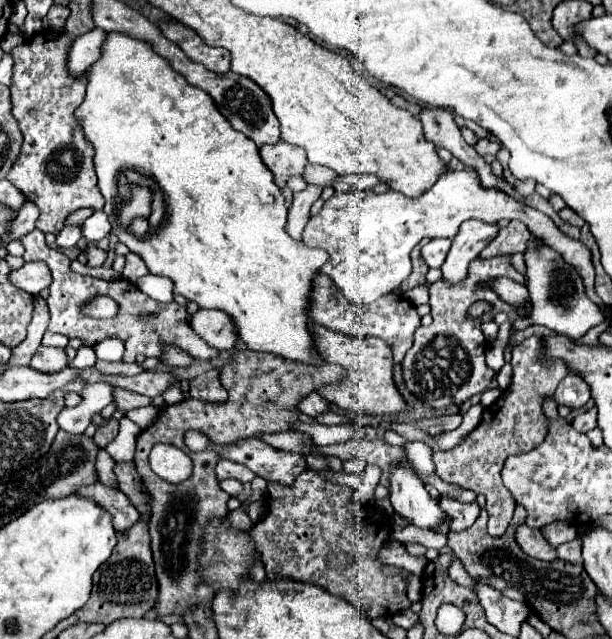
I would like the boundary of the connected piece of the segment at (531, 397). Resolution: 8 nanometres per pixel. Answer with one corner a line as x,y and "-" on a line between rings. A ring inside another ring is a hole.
528,337
518,347
512,349
512,383
508,389
500,395
496,403
484,409
480,425
466,435
462,443
448,451
436,451
434,461
434,473
450,483
458,485
462,489
472,489
476,493
482,493
486,497
486,511
488,511
488,533
492,537
500,537
504,529
508,529
516,501
512,493
504,487
500,471
504,467
506,457
528,453
536,449
540,443
544,443
548,433
548,421
542,411
544,399
554,399
554,391
558,383
566,377
566,365
562,361
554,361
548,365
542,355
540,339

